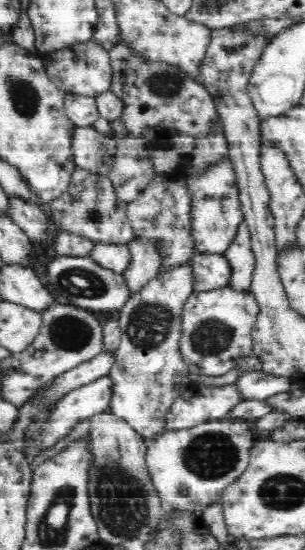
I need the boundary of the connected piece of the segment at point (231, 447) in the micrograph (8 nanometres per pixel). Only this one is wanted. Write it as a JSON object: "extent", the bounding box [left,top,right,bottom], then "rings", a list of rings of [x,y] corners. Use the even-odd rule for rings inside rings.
{"extent":[146,414,256,515],"rings":[[[228,414],[217,420],[201,422],[191,428],[163,432],[148,444],[146,452],[146,465],[150,478],[162,502],[168,508],[195,512],[197,515],[200,515],[207,505],[219,503],[223,490],[246,471],[250,450],[256,437],[251,423],[236,420]]]}

